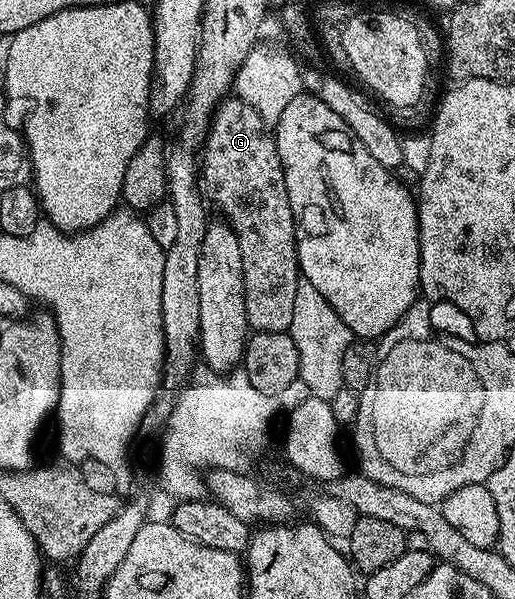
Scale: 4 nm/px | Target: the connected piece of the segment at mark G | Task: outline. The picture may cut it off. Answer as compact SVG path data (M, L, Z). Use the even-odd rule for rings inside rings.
M224 99L211 117L211 127L201 144L201 184L206 195L224 212L241 246L245 278L245 314L248 329L255 332L286 332L293 322L293 297L301 283L299 259L295 253L295 219L285 190L285 176L269 126L243 100Z

